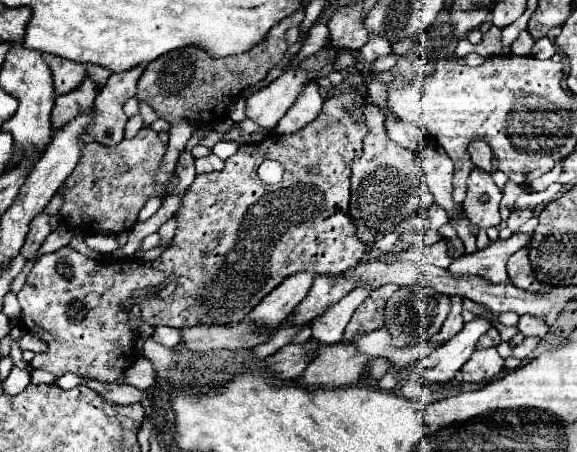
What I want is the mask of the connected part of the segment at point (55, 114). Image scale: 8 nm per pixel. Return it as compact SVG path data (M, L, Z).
M89 77L75 91L55 97L55 107L51 111L53 129L59 131L59 127L63 127L63 123L69 123L71 119L75 119L75 115L79 111L89 111L93 107L95 97L97 97L97 91Z

